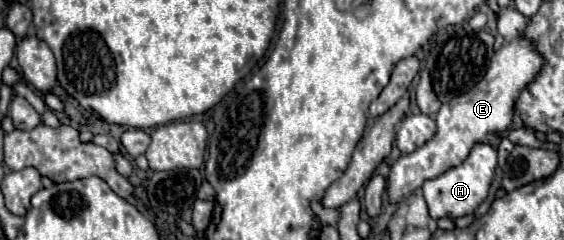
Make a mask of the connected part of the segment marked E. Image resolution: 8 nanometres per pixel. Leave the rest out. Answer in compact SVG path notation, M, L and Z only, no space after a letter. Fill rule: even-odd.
M519 37L515 43L505 43L493 57L493 63L489 67L489 71L485 73L485 77L465 95L459 95L459 97L453 97L449 103L443 103L435 121L437 121L437 133L431 141L427 141L425 145L421 145L419 149L415 149L413 153L405 153L401 155L393 165L391 165L391 173L389 173L389 179L387 179L387 199L389 203L399 203L403 199L403 189L405 189L405 197L409 197L415 189L419 189L427 179L435 179L439 175L443 175L447 169L455 167L455 165L461 165L469 153L469 149L475 145L475 143L481 143L485 141L485 135L487 133L503 133L511 119L513 119L513 103L519 95L519 91L529 85L533 81L533 77L539 73L543 65L543 59L541 55L535 51L533 43Z

